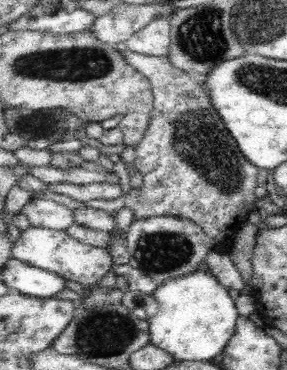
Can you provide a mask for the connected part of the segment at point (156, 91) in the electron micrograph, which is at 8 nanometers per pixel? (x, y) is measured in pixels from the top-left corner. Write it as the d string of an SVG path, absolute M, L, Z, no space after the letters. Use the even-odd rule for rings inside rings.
M125 50L124 52L120 52L125 57L125 61L131 65L131 67L137 69L137 71L143 73L149 81L151 81L151 94L154 98L154 110L151 114L151 121L149 122L149 126L147 126L147 132L143 138L137 142L133 147L136 150L136 159L134 160L134 166L140 171L143 179L143 186L139 186L139 188L131 188L128 193L121 195L119 198L116 198L114 201L112 200L88 200L84 202L84 206L87 208L94 208L95 210L105 211L113 214L117 214L121 208L124 206L128 206L133 210L134 216L133 221L135 219L140 219L143 217L150 217L151 215L179 215L179 217L183 217L186 219L191 219L191 221L195 222L195 224L199 225L207 236L211 236L214 239L215 245L213 249L218 252L223 252L227 254L231 250L231 244L234 241L234 234L239 225L242 225L244 222L248 221L249 213L256 209L255 201L256 196L254 193L255 188L257 188L257 176L259 176L259 167L251 164L251 161L241 153L239 150L239 145L237 145L237 141L231 137L231 133L229 133L229 129L225 127L225 122L221 119L221 116L218 114L218 110L214 108L214 102L212 102L212 98L209 93L207 93L205 78L201 78L201 80L193 80L193 78L189 77L189 74L184 70L175 68L168 56L145 56L145 54L137 54L137 52L131 52L131 50Z

